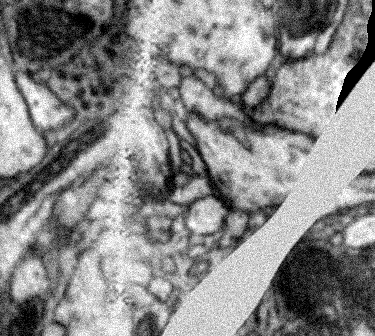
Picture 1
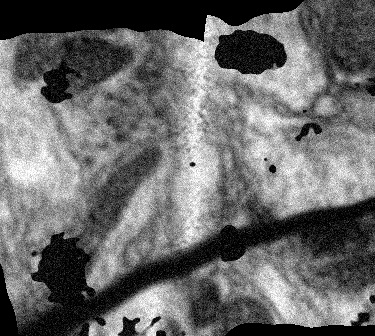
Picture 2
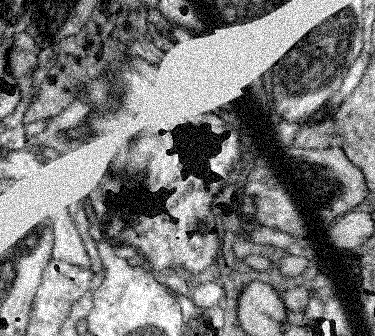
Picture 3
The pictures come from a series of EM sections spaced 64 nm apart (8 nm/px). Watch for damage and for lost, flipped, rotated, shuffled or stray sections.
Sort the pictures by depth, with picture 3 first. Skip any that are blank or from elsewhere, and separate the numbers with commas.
3, 2, 1

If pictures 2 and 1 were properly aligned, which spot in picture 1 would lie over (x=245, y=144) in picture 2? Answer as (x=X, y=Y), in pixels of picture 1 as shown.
(x=184, y=124)

